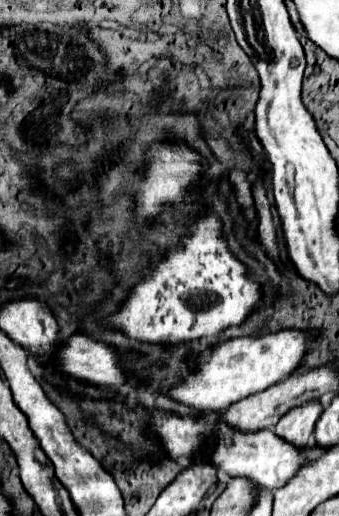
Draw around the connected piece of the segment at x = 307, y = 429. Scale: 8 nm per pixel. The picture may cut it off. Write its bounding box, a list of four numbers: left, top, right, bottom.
[275,400,323,448]

